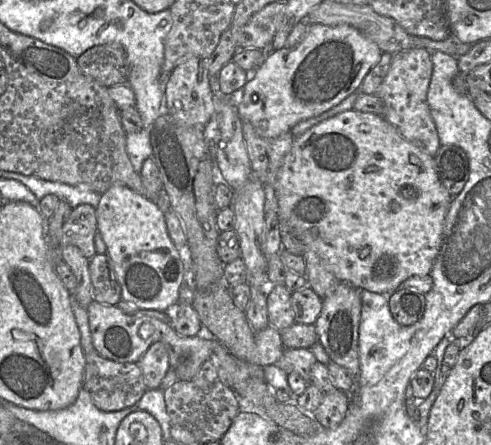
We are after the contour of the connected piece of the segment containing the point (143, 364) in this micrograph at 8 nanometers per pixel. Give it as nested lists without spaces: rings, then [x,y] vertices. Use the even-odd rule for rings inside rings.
[[[161,341],[153,343],[137,363],[147,389],[159,389],[170,369],[166,345]]]

